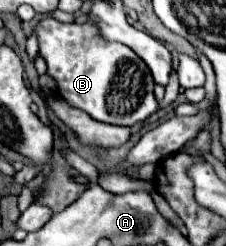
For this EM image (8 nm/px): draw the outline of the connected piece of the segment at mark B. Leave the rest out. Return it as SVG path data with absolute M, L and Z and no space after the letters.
M44 17L34 25L40 45L40 57L46 61L46 73L56 83L56 93L86 111L92 119L110 125L132 127L144 121L158 109L154 97L154 79L146 63L126 45L106 41L98 27L92 23L60 23L58 19Z

